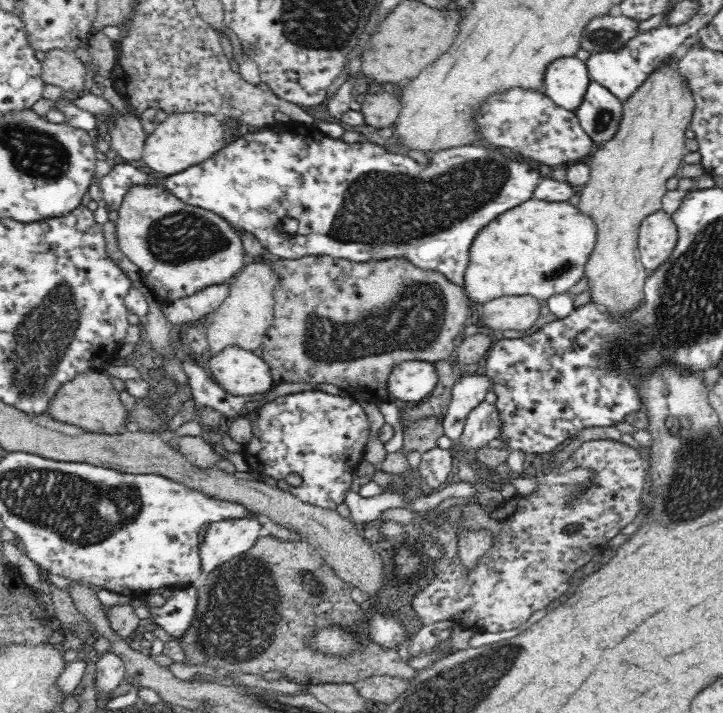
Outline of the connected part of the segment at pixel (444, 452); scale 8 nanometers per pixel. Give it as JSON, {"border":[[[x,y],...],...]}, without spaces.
{"border":[[[436,447],[422,453],[416,473],[425,478],[423,491],[435,491],[447,484],[453,461],[453,451],[448,449]]]}

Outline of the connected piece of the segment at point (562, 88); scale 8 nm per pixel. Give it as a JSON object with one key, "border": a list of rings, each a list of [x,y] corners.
{"border":[[[576,56],[553,60],[546,67],[543,90],[558,106],[569,111],[583,101],[590,82],[585,62]]]}

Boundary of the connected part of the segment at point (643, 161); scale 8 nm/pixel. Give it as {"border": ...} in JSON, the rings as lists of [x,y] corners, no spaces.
{"border":[[[672,57],[652,71],[629,100],[623,102],[622,118],[614,136],[603,142],[592,154],[592,160],[588,160],[590,178],[580,192],[578,208],[594,219],[597,240],[592,256],[586,264],[585,277],[589,282],[588,289],[591,290],[590,300],[598,303],[602,310],[613,316],[628,314],[640,304],[638,298],[642,298],[648,274],[640,261],[637,246],[639,228],[647,216],[661,209],[661,200],[667,191],[666,180],[679,176],[684,164],[682,157],[689,152],[686,148],[686,130],[692,122],[696,103],[690,85],[676,69],[677,60],[676,57]]]}

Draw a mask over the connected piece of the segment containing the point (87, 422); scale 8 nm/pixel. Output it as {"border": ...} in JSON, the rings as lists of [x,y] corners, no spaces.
{"border":[[[80,372],[70,380],[70,384],[65,383],[57,392],[50,404],[50,414],[57,421],[74,424],[90,432],[116,434],[120,428],[125,430],[128,421],[127,408],[120,400],[119,391],[113,386],[110,376],[104,372]]]}

